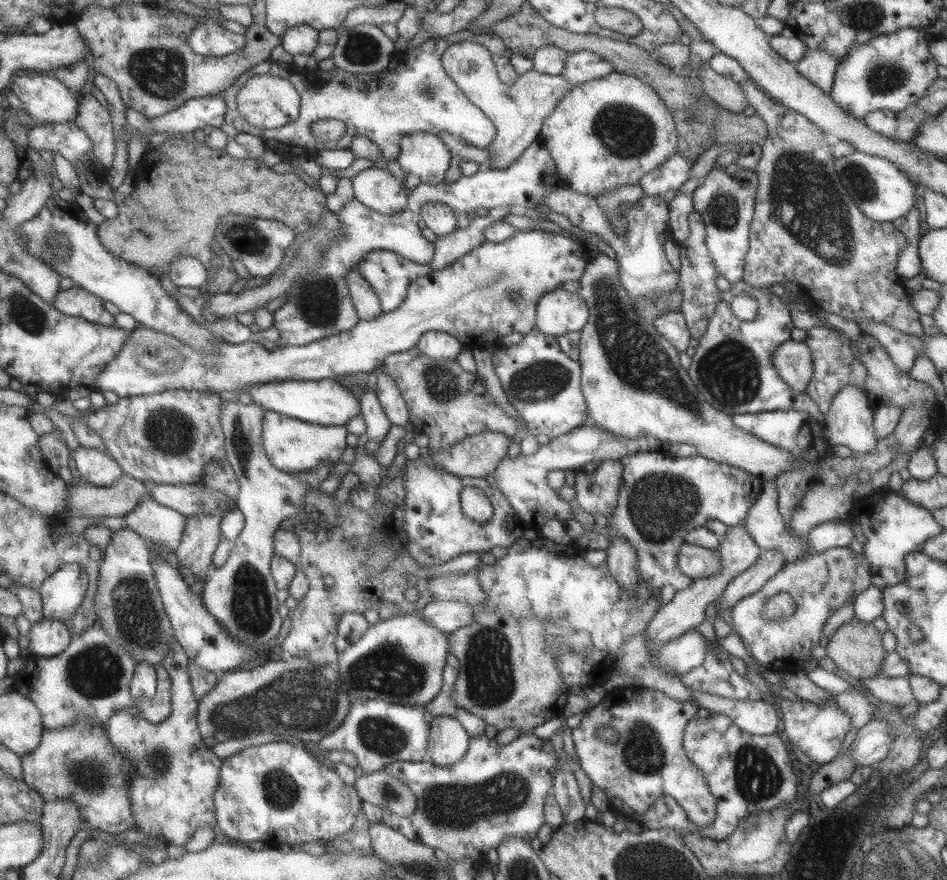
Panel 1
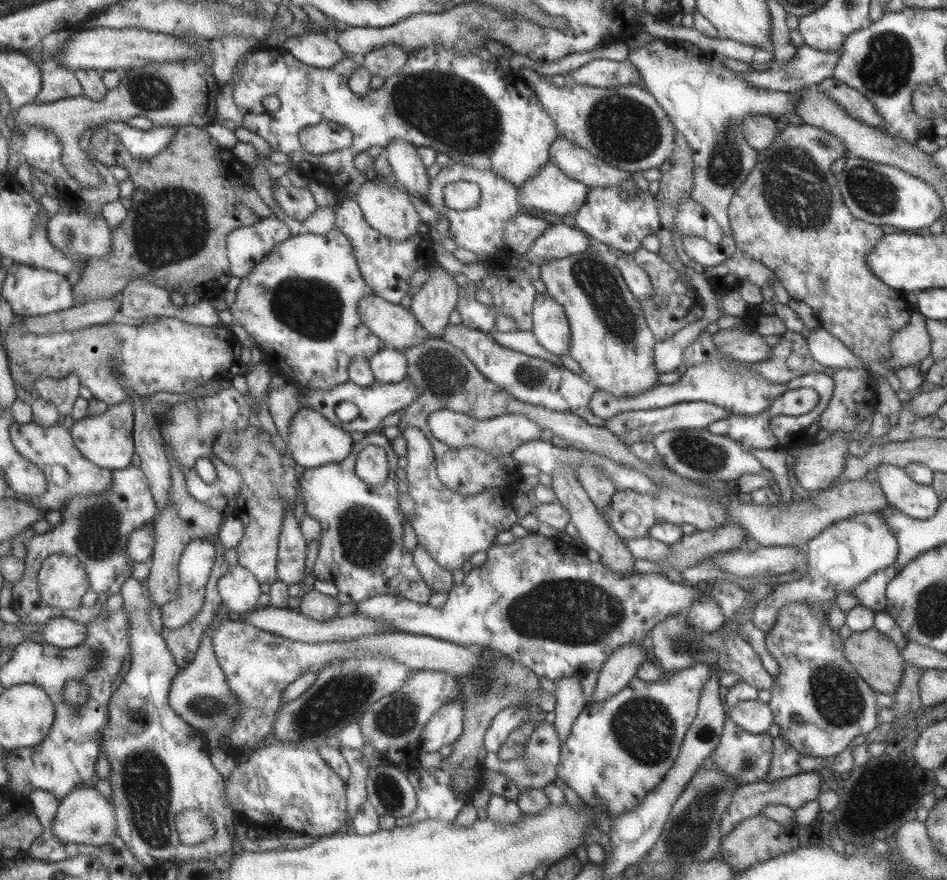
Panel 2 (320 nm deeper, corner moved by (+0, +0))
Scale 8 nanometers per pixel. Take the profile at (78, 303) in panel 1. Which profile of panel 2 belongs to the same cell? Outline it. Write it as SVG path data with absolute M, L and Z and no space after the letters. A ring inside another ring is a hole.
M11 261L8 265L8 278L3 286L2 297L10 304L15 315L45 316L45 314L71 310L75 304L75 286L69 282L65 274Z

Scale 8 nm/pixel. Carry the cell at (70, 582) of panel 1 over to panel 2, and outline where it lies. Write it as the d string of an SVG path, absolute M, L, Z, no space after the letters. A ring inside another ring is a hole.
M131 464L123 470L111 471L111 484L101 495L75 495L59 511L62 512L61 522L25 544L26 569L23 576L13 583L12 609L22 622L29 625L45 625L55 616L54 607L42 604L38 585L38 574L46 558L57 553L76 556L90 574L93 594L117 597L123 582L130 577L134 563L126 551L127 537L142 525L151 523L158 510L146 475Z

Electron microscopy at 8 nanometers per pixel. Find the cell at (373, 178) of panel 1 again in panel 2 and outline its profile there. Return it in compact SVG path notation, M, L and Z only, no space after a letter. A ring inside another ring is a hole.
M367 180L356 190L355 195L354 199L367 224L385 238L407 240L418 232L417 226L421 220L411 201L409 201L407 192L403 192L397 187L388 186L382 181L375 183L372 180Z

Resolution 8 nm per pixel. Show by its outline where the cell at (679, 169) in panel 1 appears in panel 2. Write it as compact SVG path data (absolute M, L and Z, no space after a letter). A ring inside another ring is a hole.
M557 135L549 145L549 161L563 174L578 180L587 187L620 185L630 178L628 171L605 164L578 144Z

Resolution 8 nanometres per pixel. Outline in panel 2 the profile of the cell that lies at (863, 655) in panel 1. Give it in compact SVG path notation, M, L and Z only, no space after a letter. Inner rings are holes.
M871 627L863 632L851 633L847 639L842 641L842 645L847 662L855 668L859 676L874 692L891 695L897 690L903 676L905 662L901 656L901 649L897 648L894 642Z

